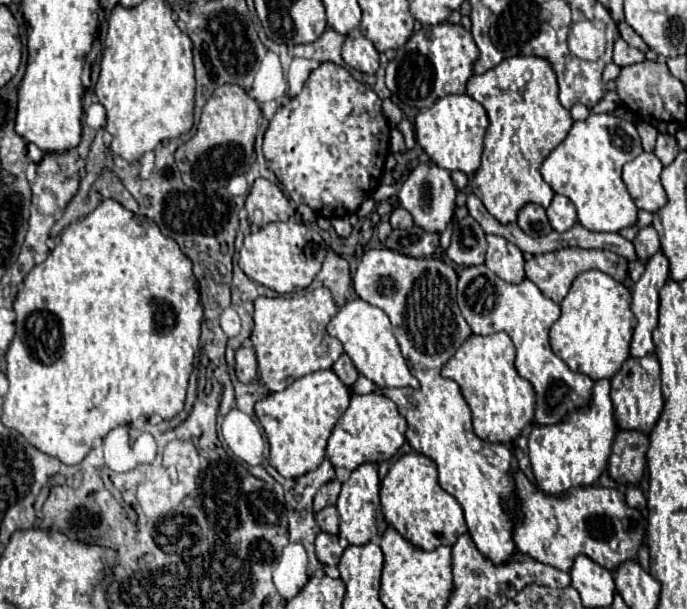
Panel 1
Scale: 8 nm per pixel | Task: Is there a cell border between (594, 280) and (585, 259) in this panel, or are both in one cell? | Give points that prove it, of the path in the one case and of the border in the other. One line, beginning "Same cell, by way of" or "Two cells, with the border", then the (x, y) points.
Two cells, with the border (560, 304), (569, 293), (573, 280), (579, 274), (587, 272), (587, 270), (600, 270), (605, 272), (605, 274), (609, 274), (611, 278), (625, 283)

